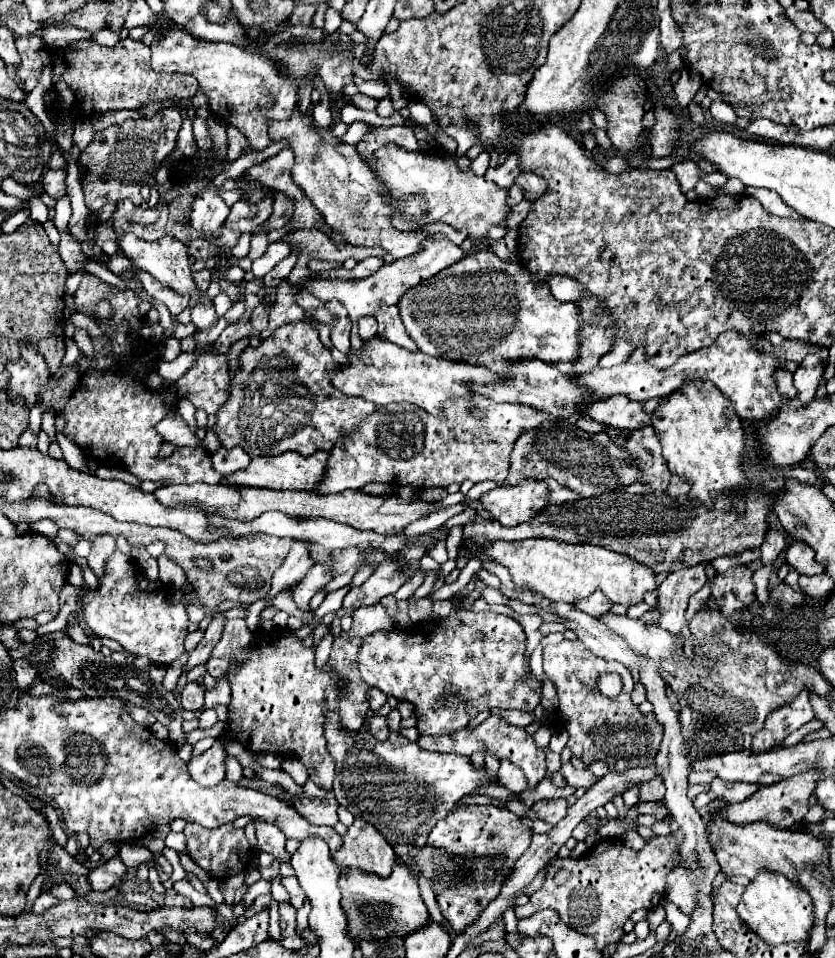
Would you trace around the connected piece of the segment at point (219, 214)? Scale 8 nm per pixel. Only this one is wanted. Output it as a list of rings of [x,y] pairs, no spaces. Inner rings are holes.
[[[210,185],[208,189],[196,195],[192,203],[192,213],[190,213],[190,225],[196,231],[202,231],[204,235],[220,237],[220,227],[226,221],[228,211],[230,207],[220,197],[218,187]]]

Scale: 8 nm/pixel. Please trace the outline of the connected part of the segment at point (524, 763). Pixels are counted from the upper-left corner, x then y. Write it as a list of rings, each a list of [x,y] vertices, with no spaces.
[[[490,715],[478,727],[464,727],[464,729],[448,733],[448,735],[420,735],[416,743],[426,751],[456,753],[456,755],[466,755],[466,757],[470,757],[470,755],[474,755],[478,751],[482,751],[482,753],[490,751],[498,759],[508,759],[510,763],[520,767],[524,771],[524,775],[526,775],[526,781],[528,781],[530,789],[534,789],[546,775],[546,761],[544,761],[546,751],[536,747],[532,735],[526,733],[524,727],[516,727],[516,725],[508,723],[504,717],[500,717],[500,715]]]

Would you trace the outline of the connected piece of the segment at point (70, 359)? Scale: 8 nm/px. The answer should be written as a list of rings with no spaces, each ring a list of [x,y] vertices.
[[[66,339],[66,351],[65,355],[62,359],[62,365],[60,369],[57,371],[56,379],[60,378],[62,376],[62,373],[66,371],[66,369],[73,364],[77,358],[80,357],[81,352],[77,348],[76,342],[73,339]]]

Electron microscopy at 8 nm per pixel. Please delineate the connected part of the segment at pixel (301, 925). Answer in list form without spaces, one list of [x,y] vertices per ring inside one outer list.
[[[306,901],[302,905],[302,909],[298,909],[298,917],[296,917],[296,933],[302,933],[308,927],[308,913],[310,913],[310,903]]]

